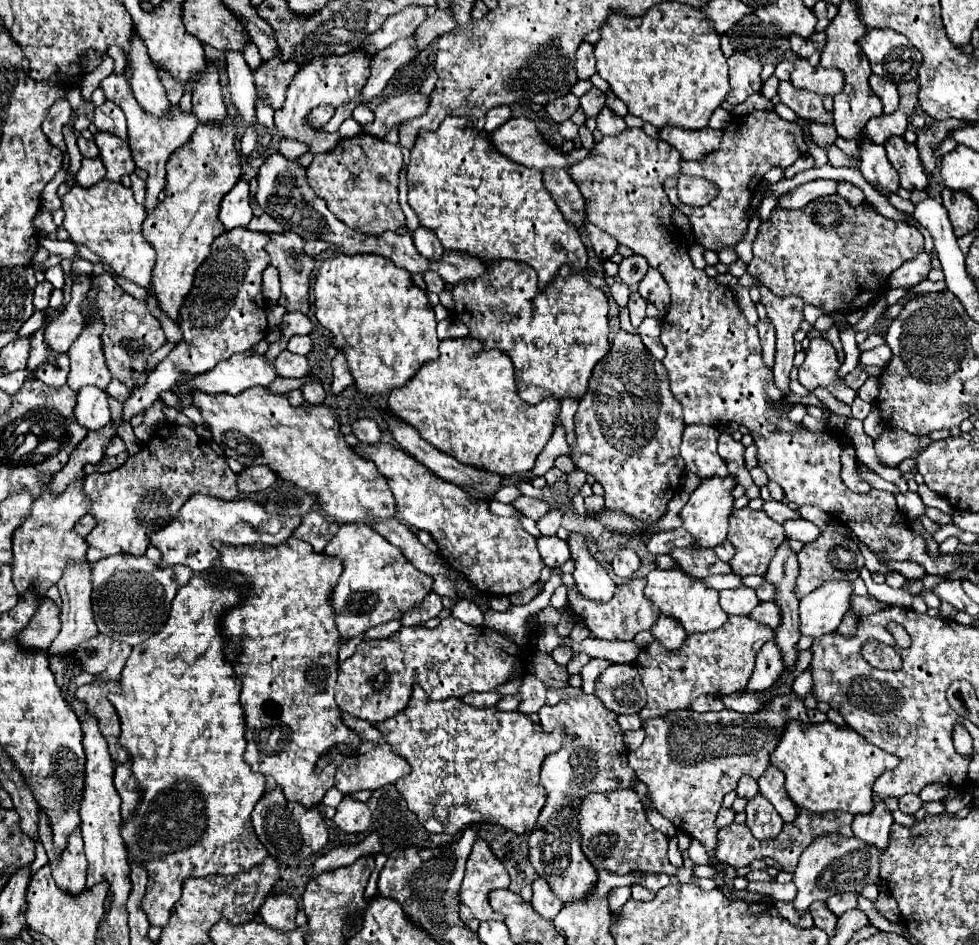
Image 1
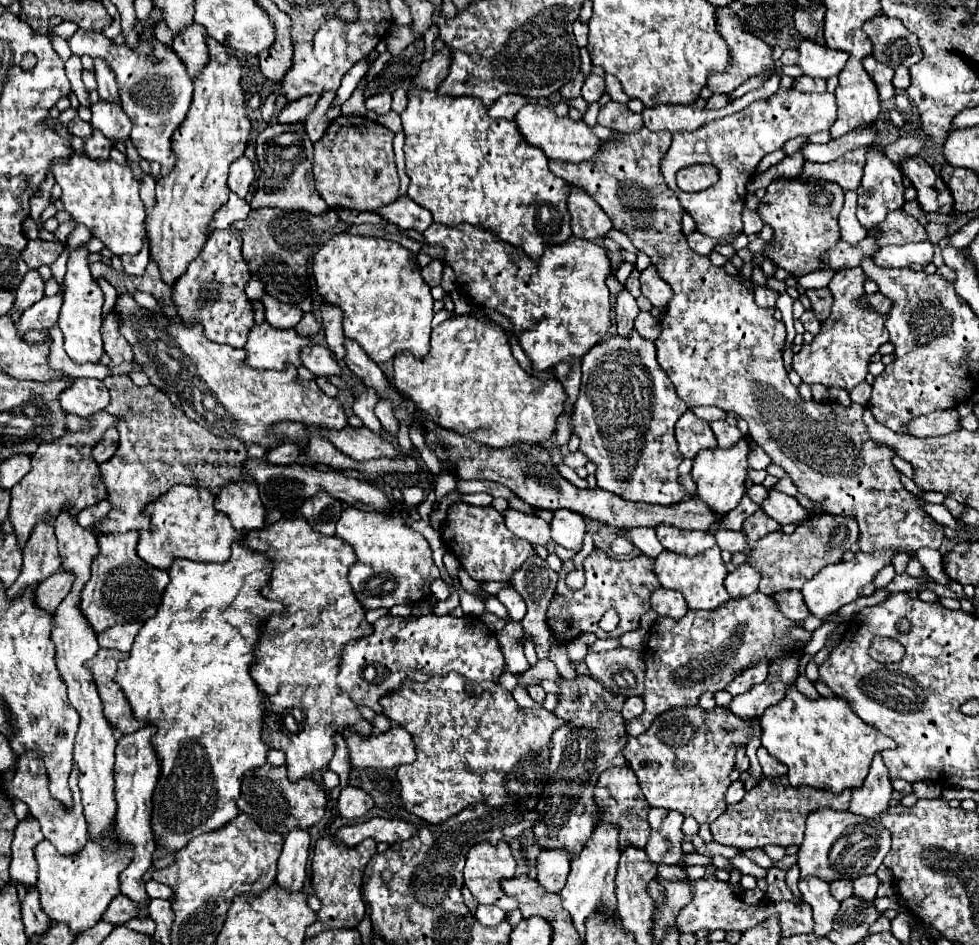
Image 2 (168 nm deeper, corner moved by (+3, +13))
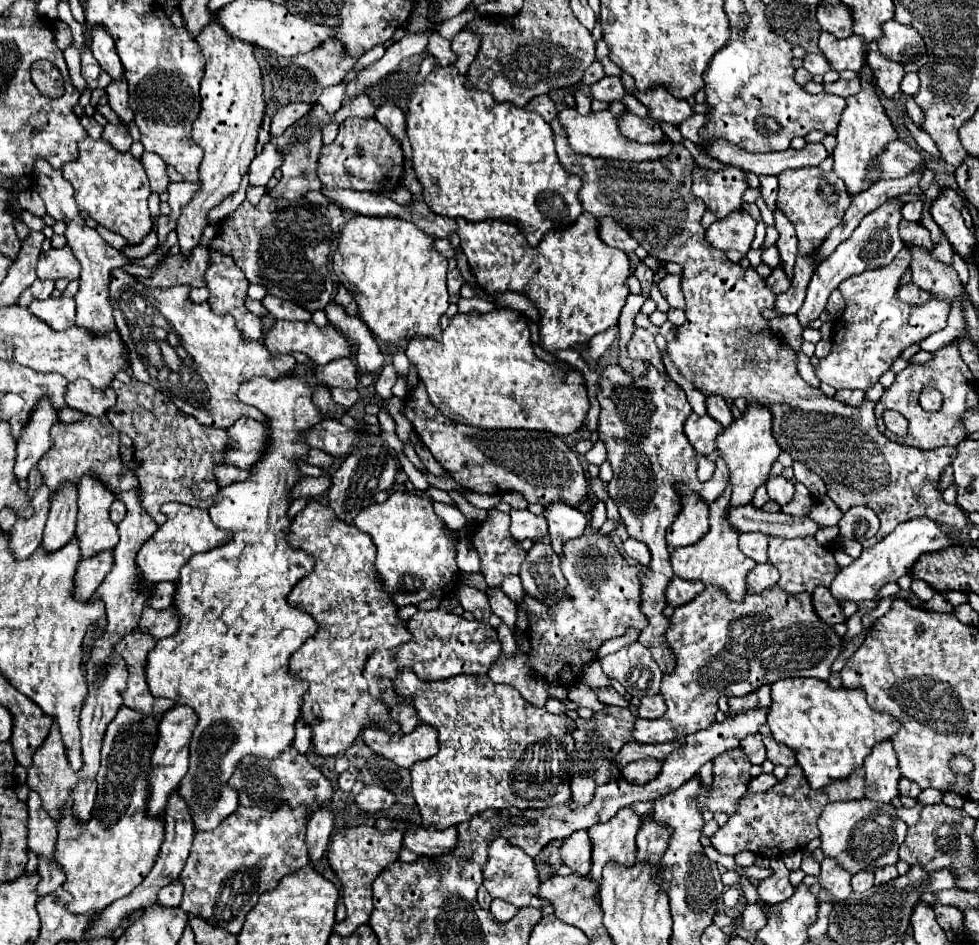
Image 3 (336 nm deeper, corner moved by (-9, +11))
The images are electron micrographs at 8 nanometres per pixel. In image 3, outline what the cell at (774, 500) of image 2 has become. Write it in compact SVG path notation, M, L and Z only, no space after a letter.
M771 476L767 482L765 482L765 486L767 486L767 492L769 492L769 498L773 500L773 502L777 502L779 506L785 506L791 498L793 498L793 492L795 492L795 488L793 488L793 482L791 480L787 480L785 476Z

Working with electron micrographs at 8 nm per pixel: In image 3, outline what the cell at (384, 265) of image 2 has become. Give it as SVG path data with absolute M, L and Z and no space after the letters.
M353 216L341 230L333 270L339 282L353 292L359 318L381 340L399 344L419 334L441 336L439 318L449 308L447 258L435 250L435 236L427 236L405 220Z

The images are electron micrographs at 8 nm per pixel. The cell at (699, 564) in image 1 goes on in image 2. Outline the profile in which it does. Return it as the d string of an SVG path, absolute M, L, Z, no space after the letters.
M657 526L657 538L663 544L665 550L671 550L675 554L693 558L701 554L703 550L709 550L715 546L715 536L705 534L705 532L695 532L695 530L679 530L673 526Z

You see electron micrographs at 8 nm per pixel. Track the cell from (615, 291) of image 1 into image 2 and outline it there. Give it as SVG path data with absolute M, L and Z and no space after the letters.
M623 288L615 298L615 322L617 322L617 334L627 336L633 330L633 320L639 314L639 306L635 298Z

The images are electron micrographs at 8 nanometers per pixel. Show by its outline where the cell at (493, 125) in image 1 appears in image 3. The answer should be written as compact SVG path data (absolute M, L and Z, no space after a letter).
M537 96L537 98L531 100L525 108L527 108L527 110L533 110L533 112L539 112L539 114L545 118L545 122L551 122L551 118L557 116L555 104L553 104L553 100L551 100L549 96Z

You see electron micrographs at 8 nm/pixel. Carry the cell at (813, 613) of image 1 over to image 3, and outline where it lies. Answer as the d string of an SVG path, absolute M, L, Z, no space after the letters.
M915 518L911 522L903 522L887 538L883 538L881 542L877 542L871 548L865 548L861 552L861 556L857 560L853 560L853 564L849 564L847 568L841 568L829 588L837 600L853 600L853 602L873 600L877 596L877 592L881 590L881 586L905 576L909 572L911 564L915 564L915 560L921 554L943 550L953 544L957 544L955 536L947 534L935 520Z

